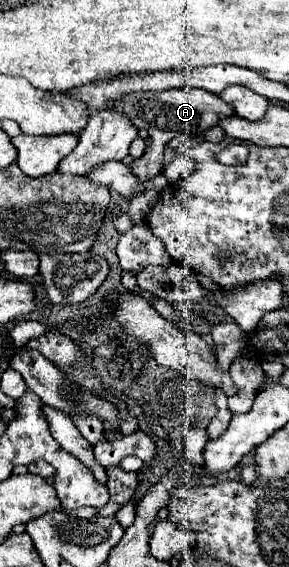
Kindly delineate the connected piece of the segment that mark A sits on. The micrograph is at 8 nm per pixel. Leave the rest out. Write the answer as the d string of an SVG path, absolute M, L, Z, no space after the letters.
M174 88L174 90L166 90L166 92L134 92L134 94L124 96L120 102L116 102L114 108L120 112L126 112L132 118L136 128L144 128L150 134L149 148L140 158L129 165L134 176L138 176L138 180L142 184L162 173L164 146L170 142L170 138L176 138L180 134L204 136L206 130L220 124L220 118L234 114L230 104L222 102L216 94L210 94L202 88Z

